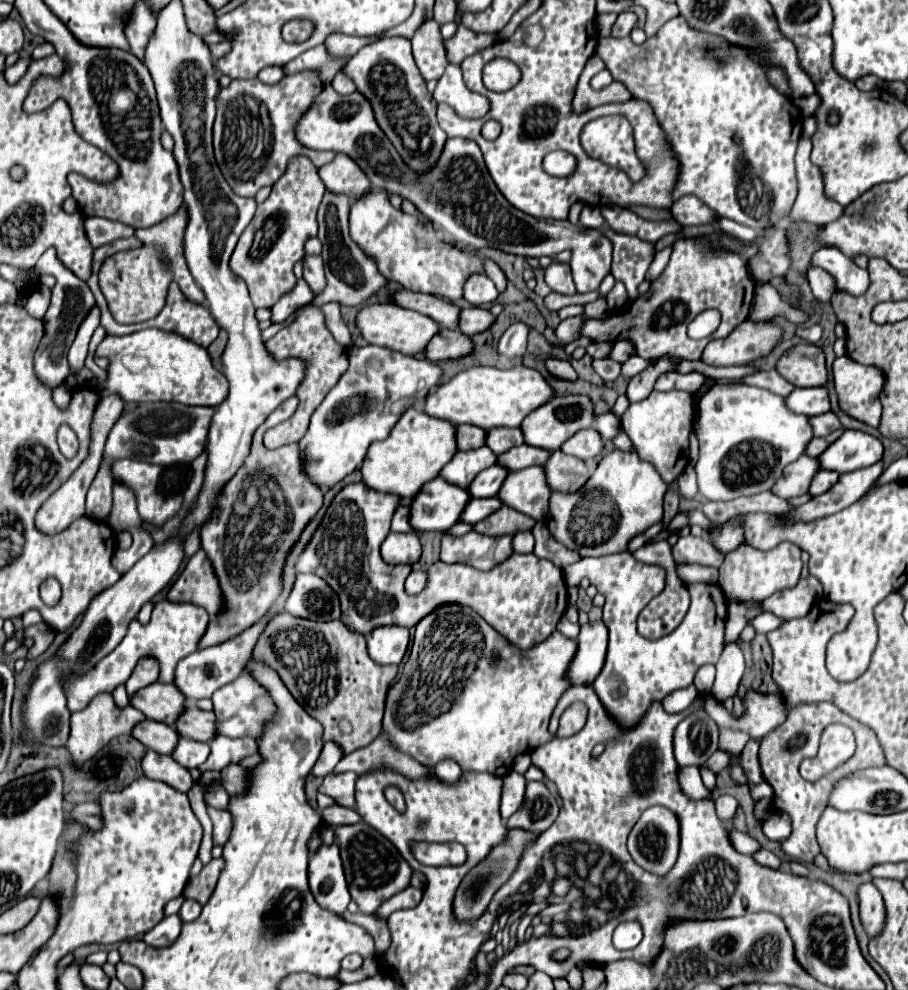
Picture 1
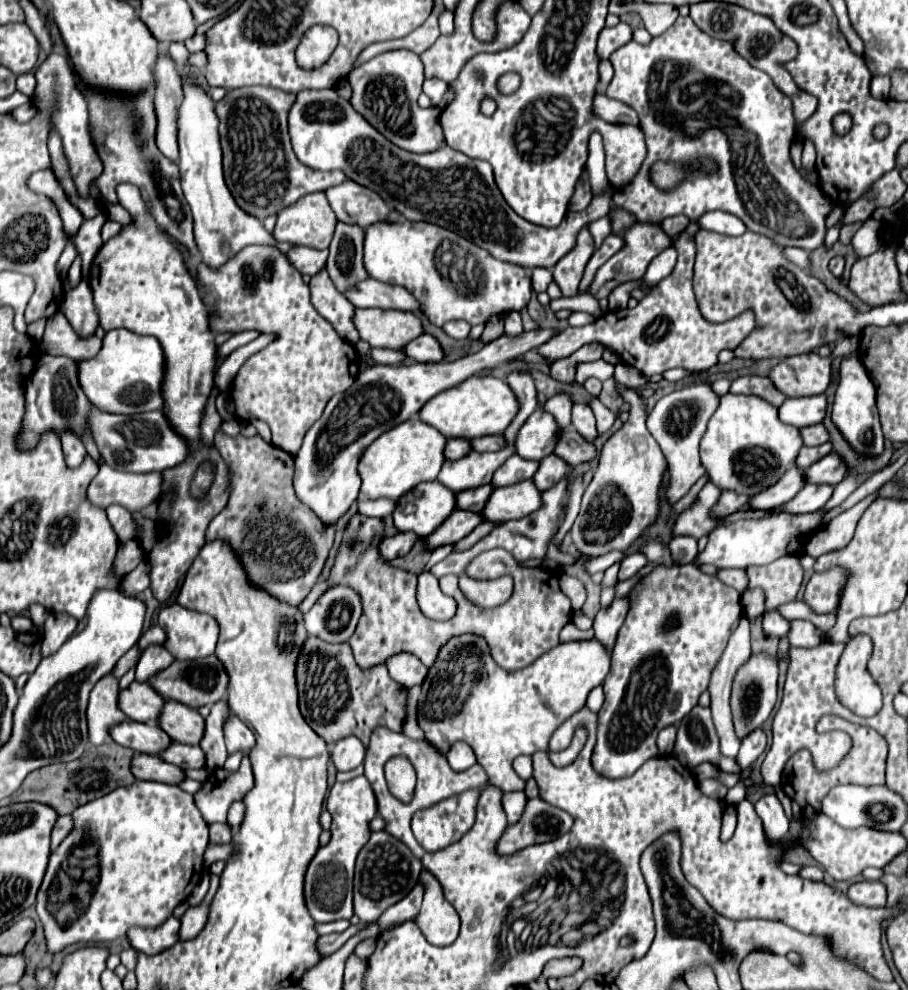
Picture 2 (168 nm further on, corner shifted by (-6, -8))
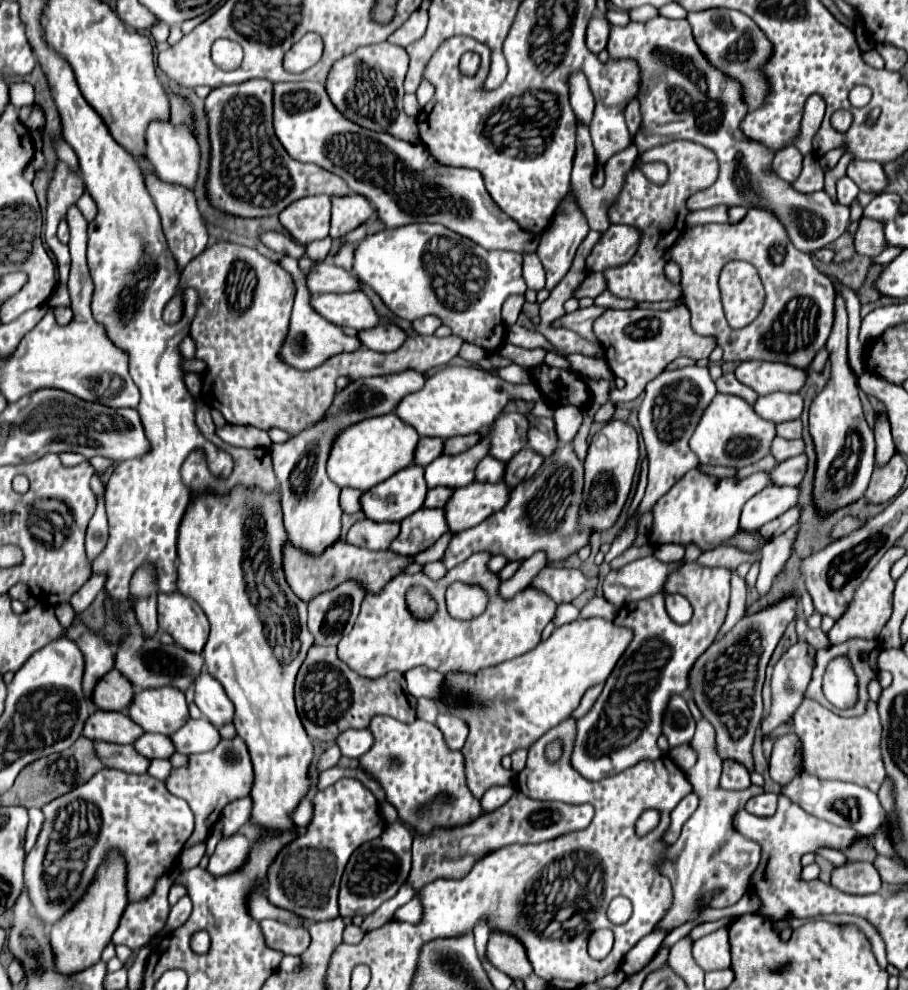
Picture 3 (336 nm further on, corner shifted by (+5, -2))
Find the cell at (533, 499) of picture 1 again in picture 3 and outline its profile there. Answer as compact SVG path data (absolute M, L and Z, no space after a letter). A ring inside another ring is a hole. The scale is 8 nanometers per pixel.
M472 482L464 488L456 488L452 492L452 498L448 498L444 506L448 530L460 532L464 528L472 528L480 524L490 514L504 508L508 496L510 496L510 488L504 482L498 484Z

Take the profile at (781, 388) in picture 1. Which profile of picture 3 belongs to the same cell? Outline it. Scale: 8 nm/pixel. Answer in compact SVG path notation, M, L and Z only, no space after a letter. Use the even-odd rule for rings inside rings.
M724 374L724 376L720 376L720 378L716 380L716 386L718 386L718 392L740 396L740 398L744 398L748 404L754 404L756 398L758 398L758 394L756 394L752 388L740 384L734 374Z

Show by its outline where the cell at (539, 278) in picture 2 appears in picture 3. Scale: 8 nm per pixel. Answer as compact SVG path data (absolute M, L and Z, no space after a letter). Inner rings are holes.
M524 252L522 256L524 256L524 280L526 280L528 288L532 288L536 292L542 290L546 284L542 262L538 260L538 256L534 252Z

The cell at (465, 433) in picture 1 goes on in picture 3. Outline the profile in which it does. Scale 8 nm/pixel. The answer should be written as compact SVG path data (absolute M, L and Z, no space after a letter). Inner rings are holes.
M420 438L420 446L416 448L416 460L418 466L428 466L434 458L442 456L444 442L440 438Z

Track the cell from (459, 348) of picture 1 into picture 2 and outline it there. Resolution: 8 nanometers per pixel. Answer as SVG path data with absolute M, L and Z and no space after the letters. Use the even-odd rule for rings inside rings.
M421 334L411 344L407 344L403 352L415 362L443 362L445 360L445 352L439 340L431 334Z

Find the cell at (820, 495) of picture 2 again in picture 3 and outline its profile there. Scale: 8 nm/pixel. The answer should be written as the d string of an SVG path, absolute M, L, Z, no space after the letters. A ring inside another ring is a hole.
M770 484L744 504L740 516L740 528L748 532L758 530L766 522L778 518L780 514L796 506L796 500L798 500L798 488Z

